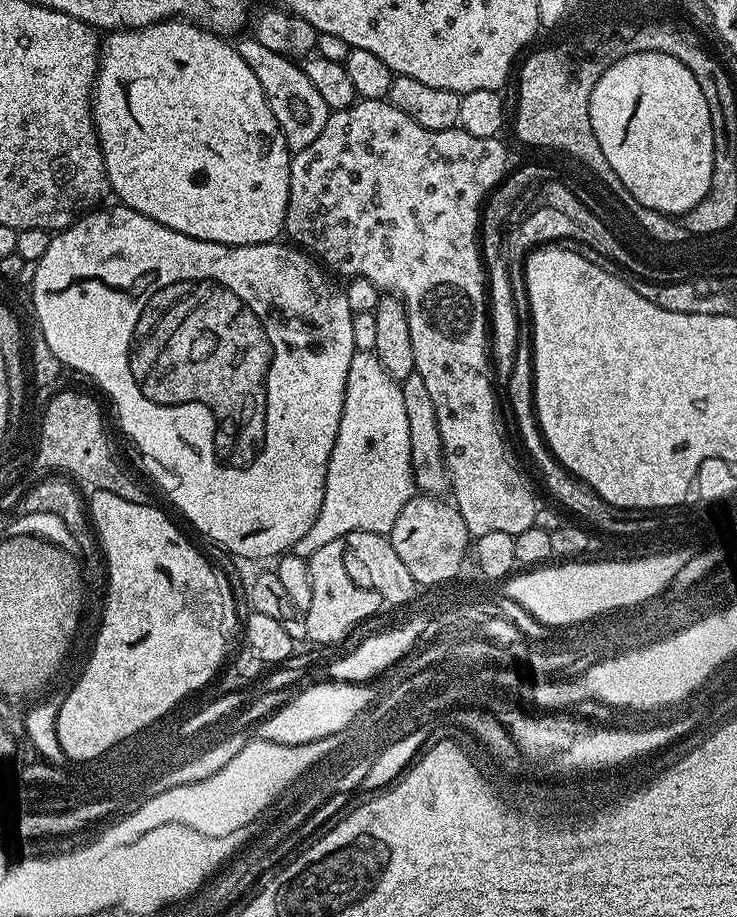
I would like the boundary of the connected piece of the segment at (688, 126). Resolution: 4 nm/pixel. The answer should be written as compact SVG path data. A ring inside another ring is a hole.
M630 52L621 55L601 72L604 73L597 78L596 84L591 85L589 116L590 123L594 128L594 135L598 138L598 143L602 146L607 161L610 162L610 170L614 170L614 174L618 174L622 186L626 186L626 190L630 190L630 194L637 199L637 202L650 210L681 212L685 206L691 206L691 204L698 206L698 202L702 202L702 198L706 198L714 174L714 134L716 133L710 118L710 106L706 102L706 94L702 94L702 86L698 86L698 78L694 78L690 74L690 70L686 70L686 66L682 66L682 62L678 62L678 58L661 52Z

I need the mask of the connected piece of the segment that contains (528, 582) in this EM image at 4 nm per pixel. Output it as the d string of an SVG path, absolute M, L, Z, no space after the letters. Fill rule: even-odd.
M664 550L657 556L648 556L638 560L592 560L589 564L584 562L560 562L557 568L553 566L536 566L531 570L524 570L520 576L520 584L513 583L511 589L513 596L521 604L528 604L532 612L536 608L556 608L556 612L540 612L545 622L548 620L579 620L589 613L615 608L634 608L639 605L645 596L659 596L657 591L660 585L679 577L689 567L690 560L685 555L675 555L671 550ZM560 588L572 588L568 592L568 600L560 604Z

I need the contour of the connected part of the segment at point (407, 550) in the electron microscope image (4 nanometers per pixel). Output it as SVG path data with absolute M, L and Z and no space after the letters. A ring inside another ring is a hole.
M413 494L410 502L402 506L402 514L398 514L398 522L394 522L390 539L398 558L402 558L420 586L455 581L464 564L464 555L470 552L470 537L460 511L449 501L447 504L444 498L427 494Z

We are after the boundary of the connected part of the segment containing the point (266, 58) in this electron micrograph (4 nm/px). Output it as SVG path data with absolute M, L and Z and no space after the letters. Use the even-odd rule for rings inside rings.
M254 38L239 41L235 47L242 62L246 62L246 66L250 66L251 72L254 73L254 78L258 78L258 83L262 86L262 94L266 94L270 114L274 114L286 138L289 153L295 154L300 150L305 150L306 146L310 146L318 138L318 134L325 129L330 115L322 94L318 94L310 78L306 78L303 67L293 57L283 56L280 52L270 50L270 46L262 46L262 42Z

